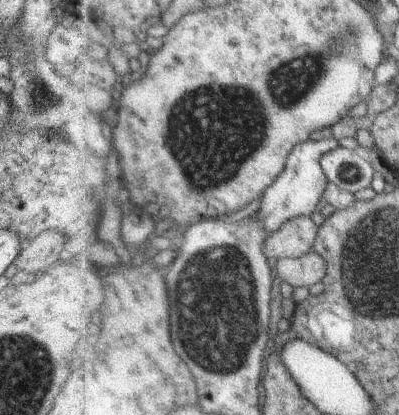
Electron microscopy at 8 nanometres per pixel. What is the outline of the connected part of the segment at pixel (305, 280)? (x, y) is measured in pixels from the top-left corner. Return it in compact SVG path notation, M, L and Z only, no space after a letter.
M316 251L293 258L281 257L276 262L276 271L282 281L296 287L306 288L314 283L323 282L326 277L326 259Z

